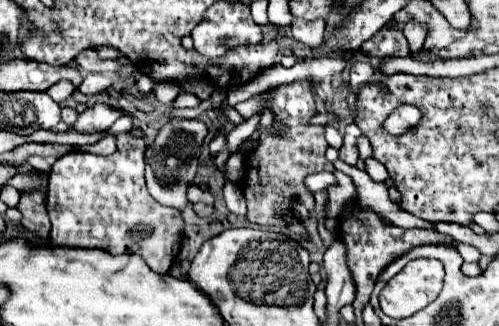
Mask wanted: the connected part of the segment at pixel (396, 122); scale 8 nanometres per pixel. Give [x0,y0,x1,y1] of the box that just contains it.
[382,104,422,136]

